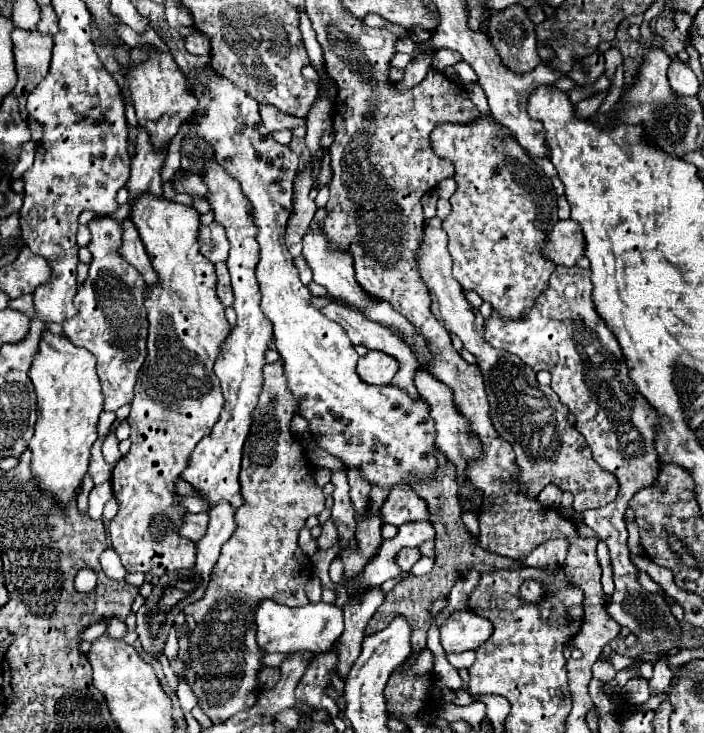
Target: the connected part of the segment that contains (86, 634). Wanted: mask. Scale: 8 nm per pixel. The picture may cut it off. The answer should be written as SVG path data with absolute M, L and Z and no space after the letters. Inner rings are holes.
M105 621L90 624L88 628L80 635L82 641L93 642L96 638L104 634L107 623Z

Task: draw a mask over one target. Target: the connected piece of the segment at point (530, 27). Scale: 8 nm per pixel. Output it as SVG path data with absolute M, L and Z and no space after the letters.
M520 4L492 12L488 36L502 64L516 74L530 72L542 62L536 52L534 22Z

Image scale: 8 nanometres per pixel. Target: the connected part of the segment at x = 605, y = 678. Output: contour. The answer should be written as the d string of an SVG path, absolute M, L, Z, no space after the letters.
M597 660L592 667L592 676L604 684L612 681L617 671L609 661Z

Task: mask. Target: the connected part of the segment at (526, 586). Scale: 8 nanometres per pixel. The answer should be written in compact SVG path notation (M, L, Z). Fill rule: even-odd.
M526 580L522 586L520 586L520 598L526 600L526 602L540 602L540 598L544 596L544 588L540 582L536 580Z

